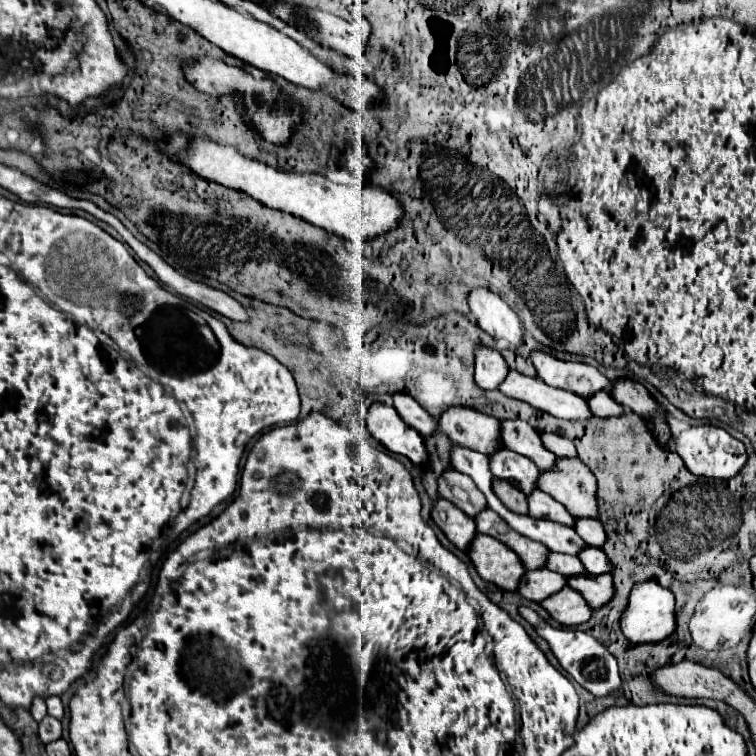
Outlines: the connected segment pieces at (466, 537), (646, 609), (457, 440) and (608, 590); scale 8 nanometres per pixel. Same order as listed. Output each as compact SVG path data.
M445 498L433 500L431 518L459 550L467 550L469 542L477 534L475 522L467 514L461 514L461 510L457 510L457 506Z
M653 580L637 582L631 588L627 610L637 614L637 626L621 624L631 644L661 642L675 632L675 596Z
M451 406L441 414L439 430L445 432L453 444L483 454L491 454L499 442L499 420L479 410L465 410L465 406Z
M579 574L577 578L567 578L569 588L577 590L591 608L599 608L609 598L613 596L613 582L611 574L599 574L599 576L589 576L589 574Z

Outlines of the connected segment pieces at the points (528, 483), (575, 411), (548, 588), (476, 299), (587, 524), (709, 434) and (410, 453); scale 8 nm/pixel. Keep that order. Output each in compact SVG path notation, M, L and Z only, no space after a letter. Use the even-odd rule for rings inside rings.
M501 444L501 450L497 450L493 458L489 458L489 468L493 476L511 482L525 494L529 494L537 486L539 468L529 458L511 452L505 444Z
M509 370L499 390L509 398L523 400L557 418L583 420L591 416L585 398L577 394L569 394L569 390L557 390L555 386L545 386L545 382L541 382L539 378L525 376L517 370Z
M547 568L543 570L527 570L519 582L517 592L533 602L541 602L543 598L547 598L549 594L555 594L557 590L561 590L565 584L565 576L551 572Z
M477 286L469 290L467 304L481 330L497 340L507 340L511 350L519 346L525 328L519 316L503 302L503 298L499 298L499 294L493 294L493 290L485 286Z
M577 518L577 526L573 526L577 530L577 534L589 544L589 546L603 546L605 542L605 532L601 522L597 522L595 518Z
M713 424L691 426L689 430L681 432L677 436L675 450L683 458L685 466L689 468L689 472L693 472L695 476L721 478L721 480L733 478L741 470L741 466L745 464L745 460L747 460L747 452L745 452L743 442L739 442L727 430L723 430L719 426L713 426Z
M371 402L363 414L369 434L379 440L389 452L403 454L413 464L425 462L427 452L421 434L407 426L393 406L383 402Z

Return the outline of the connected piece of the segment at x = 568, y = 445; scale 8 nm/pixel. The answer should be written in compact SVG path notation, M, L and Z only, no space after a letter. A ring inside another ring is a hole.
M539 432L541 434L541 442L543 446L557 454L557 456L577 456L577 450L575 450L575 444L571 440L567 440L565 436L561 434L553 434L553 432Z

